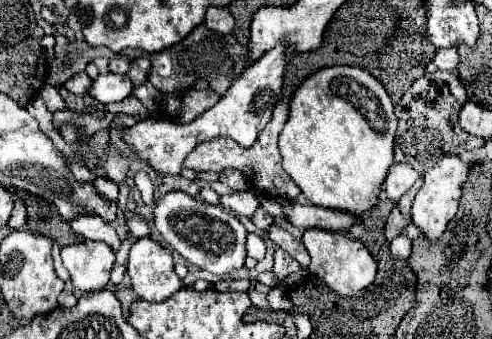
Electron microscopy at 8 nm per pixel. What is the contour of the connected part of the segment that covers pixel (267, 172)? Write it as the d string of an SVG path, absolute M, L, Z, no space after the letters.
M279 100L274 106L270 123L266 125L266 129L262 129L260 137L256 139L256 143L250 149L238 147L238 143L234 143L228 137L210 139L210 141L204 141L202 145L196 145L186 155L184 167L192 169L192 171L212 171L212 173L218 173L218 175L224 169L232 167L232 169L240 171L248 179L250 187L254 187L260 195L270 197L270 199L278 199L278 197L296 199L300 195L300 189L298 189L298 185L294 185L294 181L290 181L290 175L282 169L282 157L278 153L278 135L280 135L286 121L288 121L288 103Z

